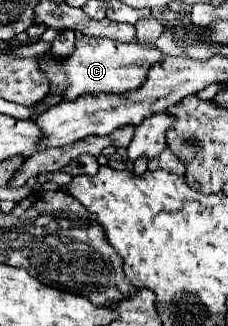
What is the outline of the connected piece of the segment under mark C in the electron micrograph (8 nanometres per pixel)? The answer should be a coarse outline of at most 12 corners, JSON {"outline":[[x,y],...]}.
{"outline":[[110,38],[76,40],[42,54],[50,94],[138,88],[162,52]]}

